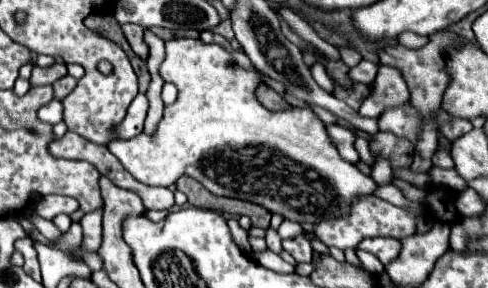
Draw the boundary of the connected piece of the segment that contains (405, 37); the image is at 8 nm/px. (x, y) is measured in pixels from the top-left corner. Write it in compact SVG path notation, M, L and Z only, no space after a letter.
M401 33L397 37L397 43L405 45L405 47L421 47L427 43L427 37L421 37L421 35L415 35L415 33Z

